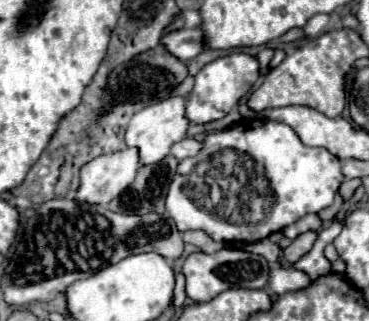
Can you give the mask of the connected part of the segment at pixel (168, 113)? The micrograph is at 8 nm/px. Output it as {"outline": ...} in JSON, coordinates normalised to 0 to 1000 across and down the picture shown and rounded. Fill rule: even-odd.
{"outline":[[[453,305],[453,312],[436,312],[425,324],[409,324],[388,343],[377,343],[350,393],[344,393],[344,411],[339,411],[339,449],[350,461],[371,461],[377,467],[377,511],[382,517],[398,517],[398,511],[425,511],[431,498],[442,498],[447,486],[458,486],[463,474],[463,455],[485,436],[501,430],[501,411],[507,411],[507,368],[501,368],[501,305]]]}

